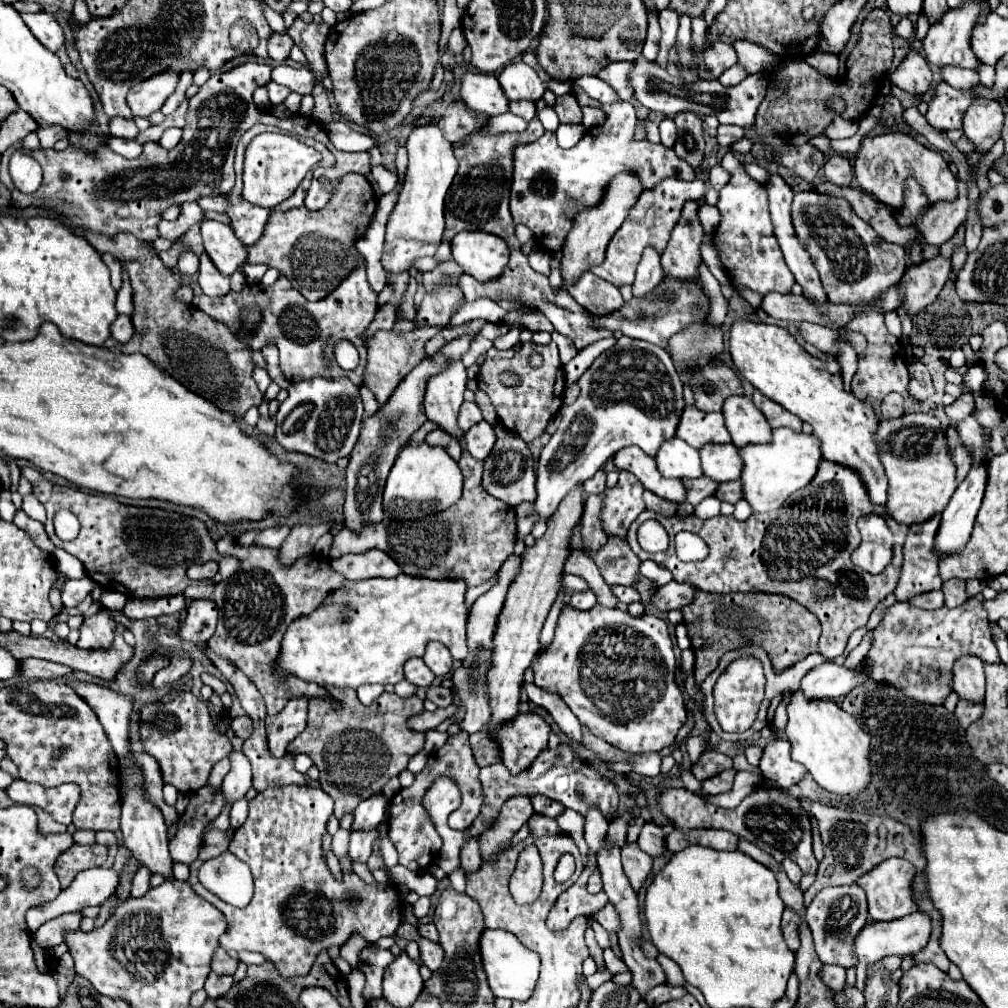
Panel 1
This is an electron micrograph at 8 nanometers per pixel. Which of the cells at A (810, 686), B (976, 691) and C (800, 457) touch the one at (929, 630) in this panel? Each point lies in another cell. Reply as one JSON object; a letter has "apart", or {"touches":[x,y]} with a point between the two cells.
{"A":{"touches":[865,668]},"B":{"touches":[957,658]},"C":"apart"}

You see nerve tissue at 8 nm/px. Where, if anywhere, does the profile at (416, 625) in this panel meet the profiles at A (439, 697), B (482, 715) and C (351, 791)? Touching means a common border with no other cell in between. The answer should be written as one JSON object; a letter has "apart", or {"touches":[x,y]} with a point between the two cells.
{"A":"apart","B":{"touches":[465,637]},"C":{"touches":[340,687]}}

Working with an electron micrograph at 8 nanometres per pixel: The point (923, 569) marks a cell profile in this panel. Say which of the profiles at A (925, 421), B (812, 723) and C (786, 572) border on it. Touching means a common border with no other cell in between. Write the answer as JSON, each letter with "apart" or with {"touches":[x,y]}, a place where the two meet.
{"A":{"touches":[925,520]},"B":"apart","C":{"touches":[902,559]}}

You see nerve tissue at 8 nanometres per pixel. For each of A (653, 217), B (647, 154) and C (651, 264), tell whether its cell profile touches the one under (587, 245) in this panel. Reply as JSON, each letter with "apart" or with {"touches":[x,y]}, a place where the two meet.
{"A":{"touches":[616,231]},"B":{"touches":[610,180]},"C":"apart"}

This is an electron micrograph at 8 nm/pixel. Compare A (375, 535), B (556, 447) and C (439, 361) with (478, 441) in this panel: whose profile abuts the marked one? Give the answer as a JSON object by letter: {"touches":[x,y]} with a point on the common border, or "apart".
{"A":{"touches":[472,455]},"B":"apart","C":"apart"}

